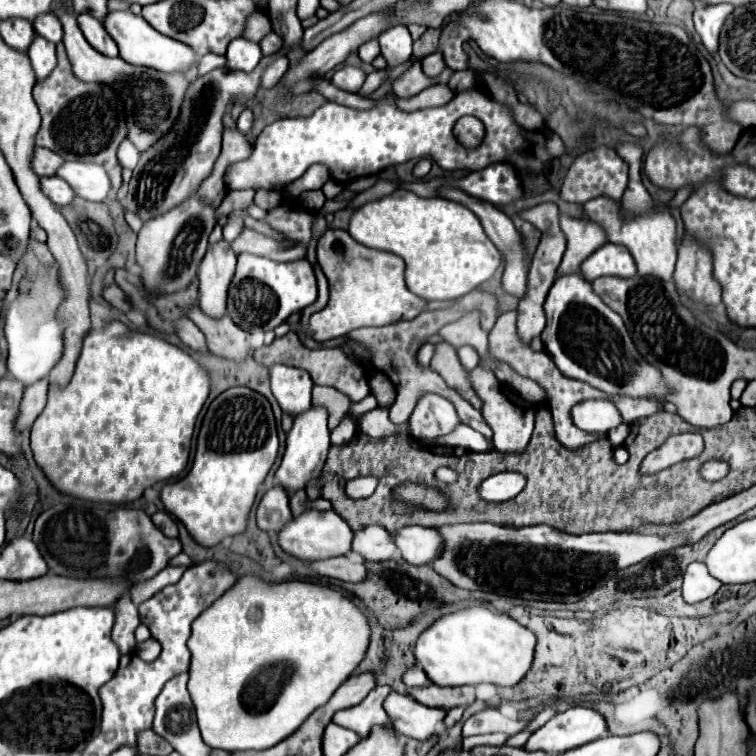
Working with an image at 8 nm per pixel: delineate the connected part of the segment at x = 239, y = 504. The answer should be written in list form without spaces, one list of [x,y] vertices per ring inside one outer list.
[[[232,387],[222,395],[218,395],[210,403],[204,415],[204,421],[198,433],[192,469],[180,483],[164,485],[160,499],[166,511],[184,523],[184,527],[188,529],[188,533],[194,537],[196,543],[204,547],[214,547],[224,537],[234,537],[244,533],[248,513],[254,505],[258,487],[260,483],[264,483],[276,457],[278,457],[278,433],[276,433],[276,421],[268,399],[248,387]]]

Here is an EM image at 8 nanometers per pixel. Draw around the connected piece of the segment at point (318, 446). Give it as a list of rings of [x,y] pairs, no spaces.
[[[310,407],[306,413],[294,419],[294,425],[286,437],[286,451],[280,467],[276,469],[276,481],[284,487],[286,493],[294,493],[296,489],[304,489],[312,477],[322,473],[330,449],[330,431],[328,431],[328,413],[322,407]]]

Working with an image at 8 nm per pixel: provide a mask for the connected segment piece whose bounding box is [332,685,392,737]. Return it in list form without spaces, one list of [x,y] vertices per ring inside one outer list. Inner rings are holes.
[[[388,685],[374,687],[362,703],[338,711],[333,716],[332,722],[346,729],[352,729],[360,737],[366,737],[374,725],[390,725],[390,719],[386,719],[386,711],[382,707],[382,701],[388,697],[390,691],[392,689]]]

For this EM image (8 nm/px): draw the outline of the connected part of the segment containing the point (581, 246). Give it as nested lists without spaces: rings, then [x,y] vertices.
[[[560,215],[560,227],[566,235],[568,247],[558,267],[558,277],[568,273],[578,273],[582,261],[606,243],[602,227],[588,219],[570,219],[566,215]]]

